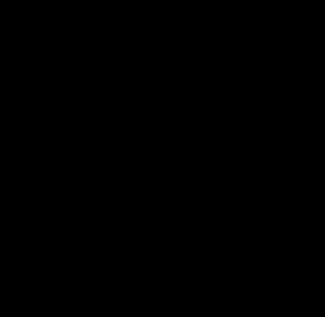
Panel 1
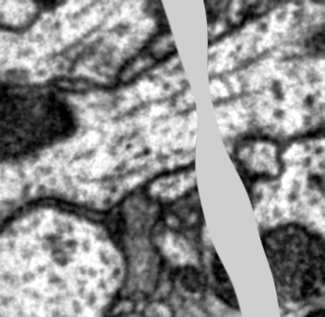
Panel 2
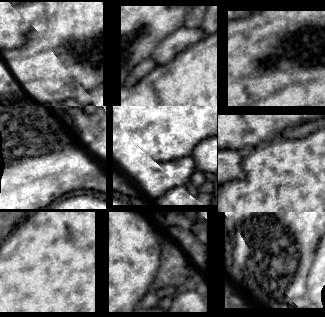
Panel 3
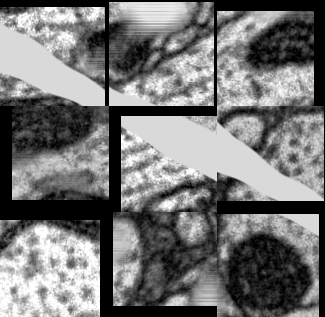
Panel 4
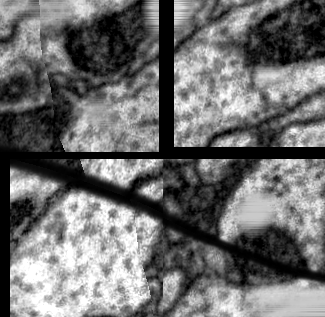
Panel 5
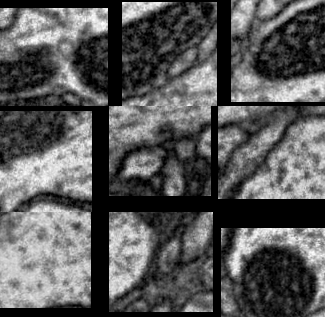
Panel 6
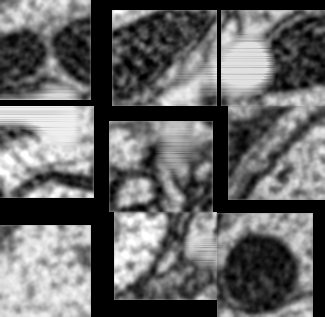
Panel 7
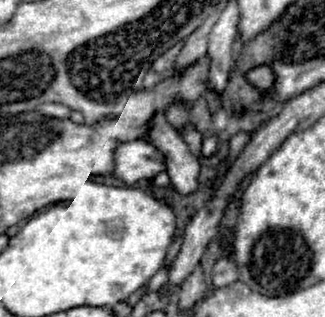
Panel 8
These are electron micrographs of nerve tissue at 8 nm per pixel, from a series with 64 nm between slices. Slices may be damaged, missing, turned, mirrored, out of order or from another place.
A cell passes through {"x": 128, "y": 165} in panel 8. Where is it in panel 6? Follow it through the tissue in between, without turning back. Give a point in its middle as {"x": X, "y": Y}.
{"x": 143, "y": 163}

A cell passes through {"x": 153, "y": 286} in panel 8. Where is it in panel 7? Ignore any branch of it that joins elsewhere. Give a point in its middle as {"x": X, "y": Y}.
{"x": 172, "y": 255}

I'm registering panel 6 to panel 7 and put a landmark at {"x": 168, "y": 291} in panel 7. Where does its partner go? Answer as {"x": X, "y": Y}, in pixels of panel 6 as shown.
{"x": 159, "y": 303}

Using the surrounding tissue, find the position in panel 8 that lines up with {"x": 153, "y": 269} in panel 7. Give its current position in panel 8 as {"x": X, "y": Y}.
{"x": 157, "y": 273}

